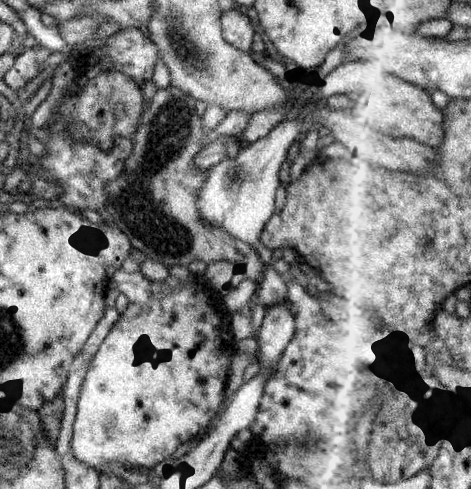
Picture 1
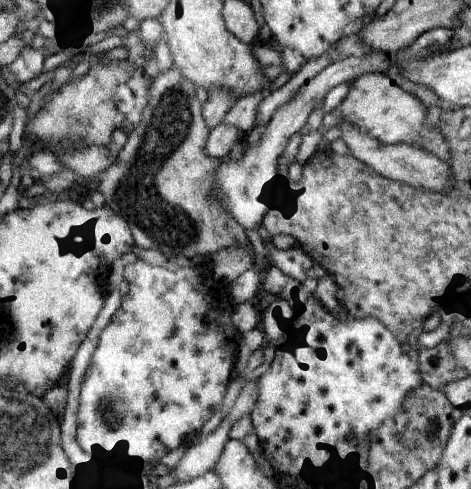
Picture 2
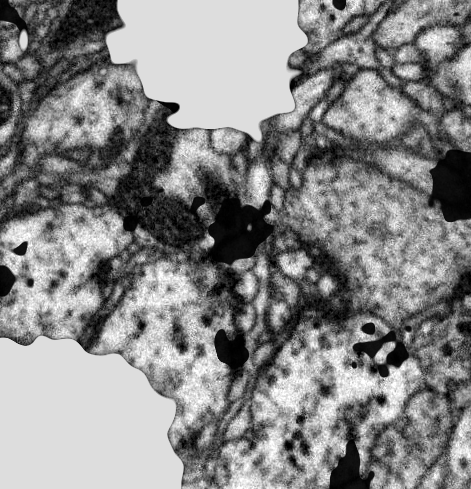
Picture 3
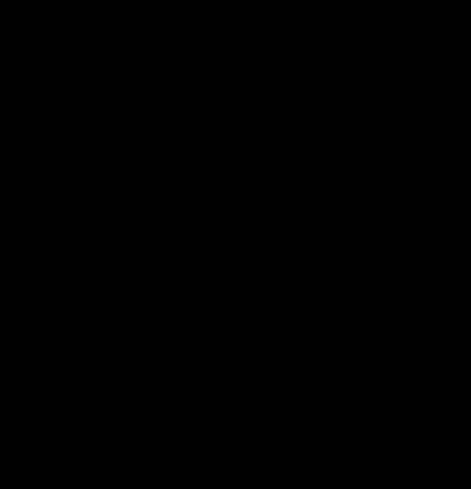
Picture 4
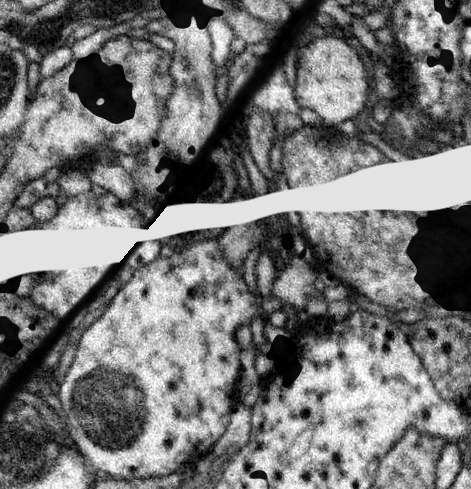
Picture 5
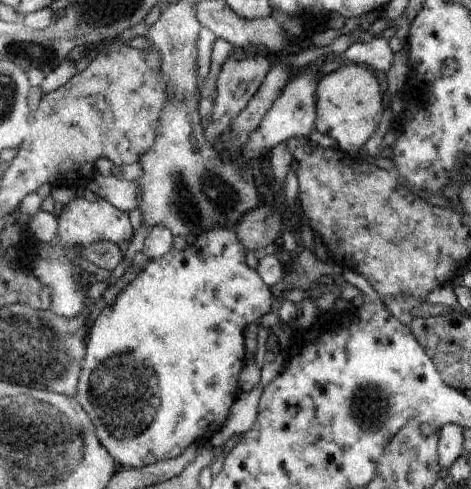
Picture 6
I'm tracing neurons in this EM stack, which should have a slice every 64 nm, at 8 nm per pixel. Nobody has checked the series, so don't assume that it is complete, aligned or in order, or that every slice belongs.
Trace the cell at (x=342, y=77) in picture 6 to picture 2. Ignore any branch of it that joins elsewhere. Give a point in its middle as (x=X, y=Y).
(x=375, y=105)

